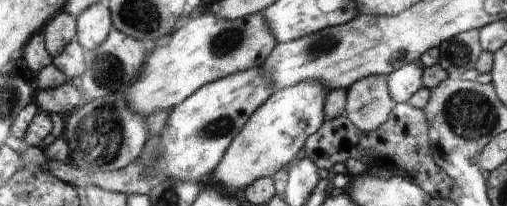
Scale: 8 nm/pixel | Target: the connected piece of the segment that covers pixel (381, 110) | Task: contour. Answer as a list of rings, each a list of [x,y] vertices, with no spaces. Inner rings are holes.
[[[383,75],[368,76],[360,79],[357,83],[353,83],[351,87],[348,87],[345,115],[358,129],[362,131],[376,131],[377,128],[387,122],[396,103],[397,102],[392,99],[392,95],[388,91],[386,77]]]

